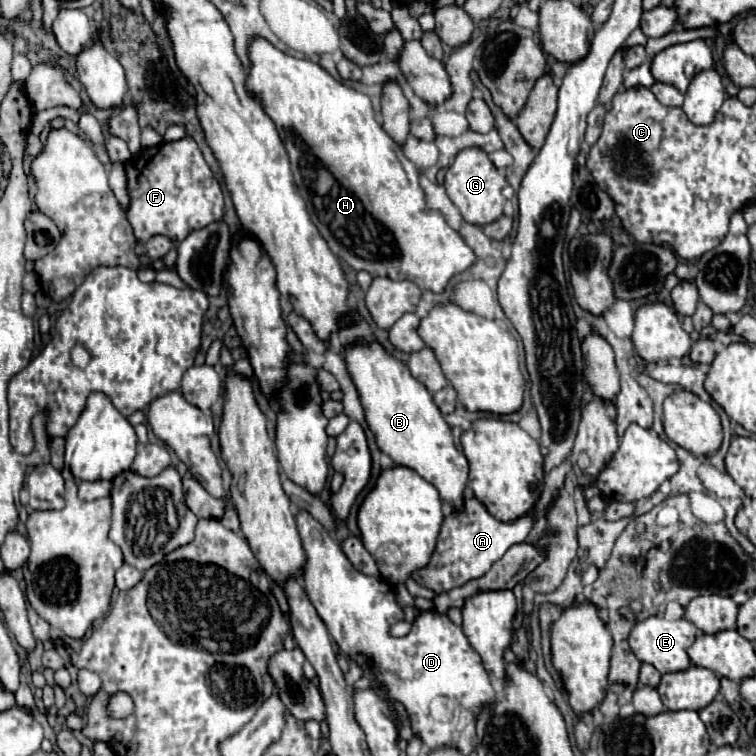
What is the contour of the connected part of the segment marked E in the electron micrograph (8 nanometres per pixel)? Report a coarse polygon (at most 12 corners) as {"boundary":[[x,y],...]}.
{"boundary":[[649,616],[635,624],[629,644],[661,674],[691,664],[695,624]]}

